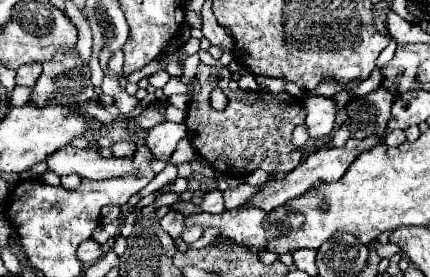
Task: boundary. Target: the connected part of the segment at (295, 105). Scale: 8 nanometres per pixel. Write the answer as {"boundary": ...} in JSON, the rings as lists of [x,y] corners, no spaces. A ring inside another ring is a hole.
{"boundary":[[[199,64],[197,78],[201,82],[201,92],[191,92],[191,104],[185,118],[187,138],[215,172],[245,178],[257,168],[267,174],[287,174],[299,166],[303,154],[291,140],[291,132],[305,122],[305,106],[299,98],[287,92],[273,94],[267,90],[231,90],[231,72],[227,68],[207,64]],[[213,88],[221,88],[229,96],[229,106],[223,112],[209,106],[209,94]]]}

